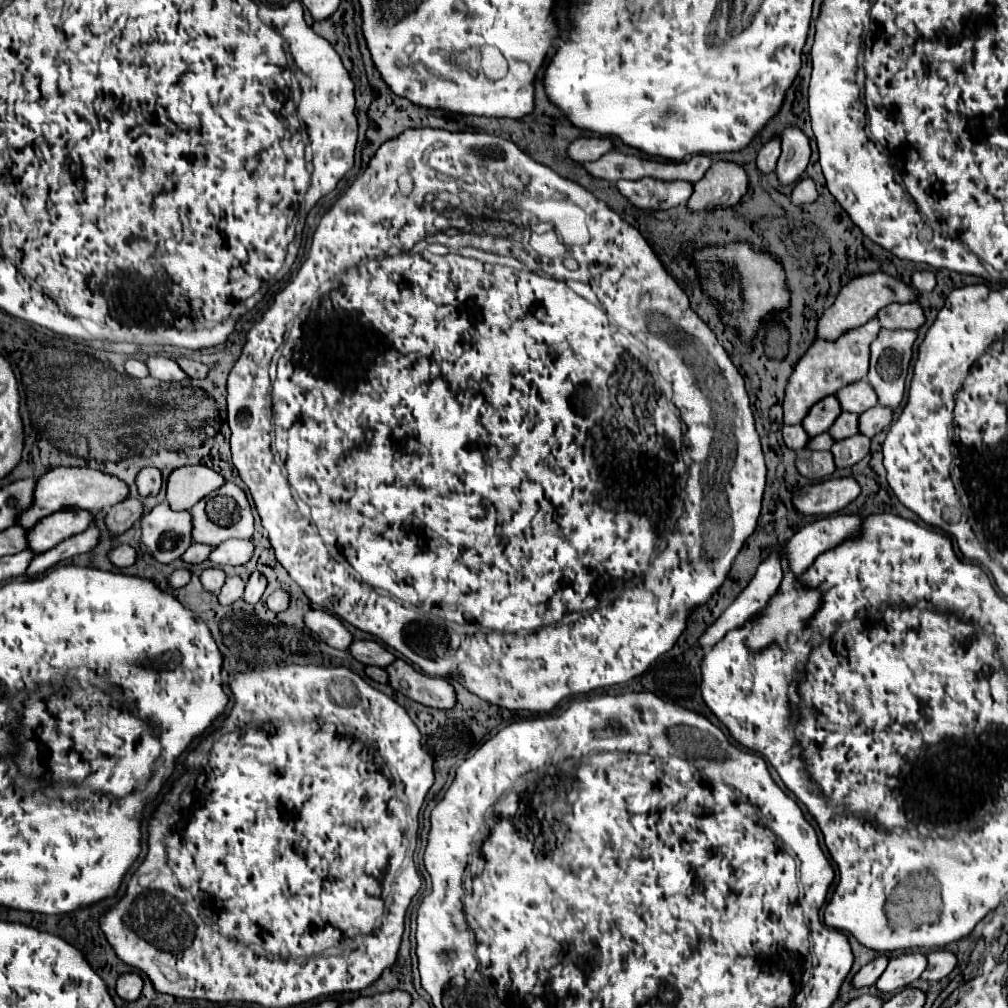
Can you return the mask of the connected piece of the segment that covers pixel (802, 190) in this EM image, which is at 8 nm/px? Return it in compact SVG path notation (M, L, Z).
M802 179L802 181L796 183L790 199L794 201L794 205L806 205L806 203L812 203L816 197L818 197L818 193L816 193L814 181L812 179Z

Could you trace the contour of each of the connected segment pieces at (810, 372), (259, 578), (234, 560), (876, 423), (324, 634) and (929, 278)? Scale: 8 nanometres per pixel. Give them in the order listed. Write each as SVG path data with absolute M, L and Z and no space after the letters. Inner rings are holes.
M870 319L866 325L856 327L850 333L844 333L838 341L814 341L810 349L796 363L784 395L784 425L798 425L810 411L814 403L820 399L834 395L844 385L850 385L858 379L864 379L868 373L870 359L870 343L878 335L880 325Z
M254 571L254 573L248 577L248 581L246 581L246 589L244 589L242 601L244 601L244 603L250 603L250 605L256 605L256 603L260 601L260 597L262 597L264 589L266 589L266 579L264 579L264 575L258 573L258 571Z
M230 539L224 541L222 545L214 547L208 555L208 561L214 567L222 567L222 565L244 565L250 561L252 557L252 539L246 541L238 541L238 539Z
M876 405L876 407L872 407L872 409L868 409L866 413L860 415L860 419L858 419L858 433L872 439L890 421L892 421L892 409L882 409L882 405Z
M320 609L306 611L304 613L304 625L334 649L346 651L346 645L350 645L350 641L354 639L338 617L334 617L332 613L320 611Z
M918 271L912 275L910 285L914 285L914 289L918 291L932 291L936 287L936 277L930 271Z

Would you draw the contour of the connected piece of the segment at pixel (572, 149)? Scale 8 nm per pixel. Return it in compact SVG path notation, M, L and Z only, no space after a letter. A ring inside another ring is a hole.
M580 137L568 145L568 157L576 163L586 163L602 157L612 149L612 143L600 137Z

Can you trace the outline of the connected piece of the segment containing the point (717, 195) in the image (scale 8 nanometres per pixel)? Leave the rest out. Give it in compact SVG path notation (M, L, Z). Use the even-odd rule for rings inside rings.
M716 161L706 171L706 175L694 183L694 193L688 199L688 209L724 209L740 201L748 191L746 171L728 161Z

